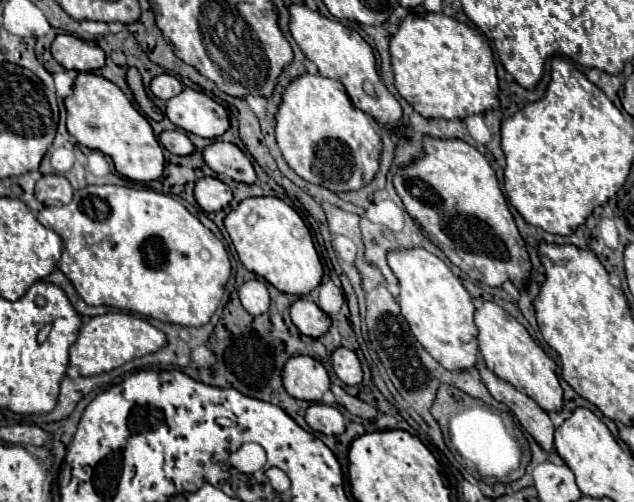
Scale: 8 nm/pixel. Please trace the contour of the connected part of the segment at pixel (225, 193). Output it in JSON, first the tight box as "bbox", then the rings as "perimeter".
{"bbox":[194,176,232,212],"perimeter":[[[204,176],[196,182],[194,196],[204,212],[216,212],[216,210],[222,210],[224,206],[230,204],[232,190],[230,190],[230,186],[226,186],[218,178]]]}

